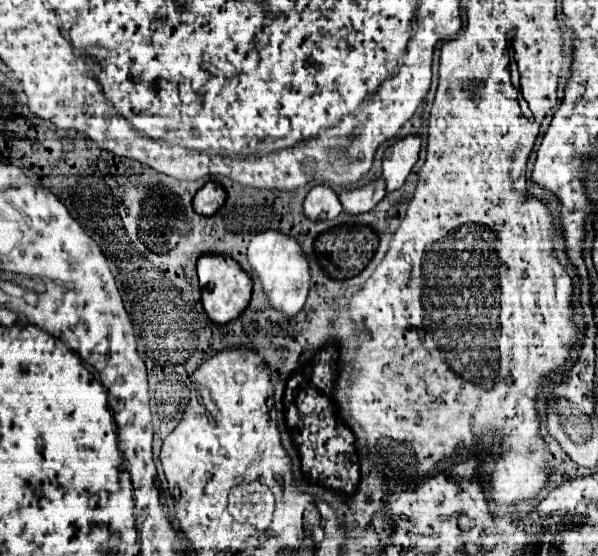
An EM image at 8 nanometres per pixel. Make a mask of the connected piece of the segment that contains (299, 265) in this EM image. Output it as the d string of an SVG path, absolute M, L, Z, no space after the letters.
M264 231L250 241L248 263L256 271L270 307L274 311L280 311L288 319L298 315L298 311L304 307L308 289L310 289L308 263L306 263L306 257L304 257L300 245L294 239L290 239L278 231Z

